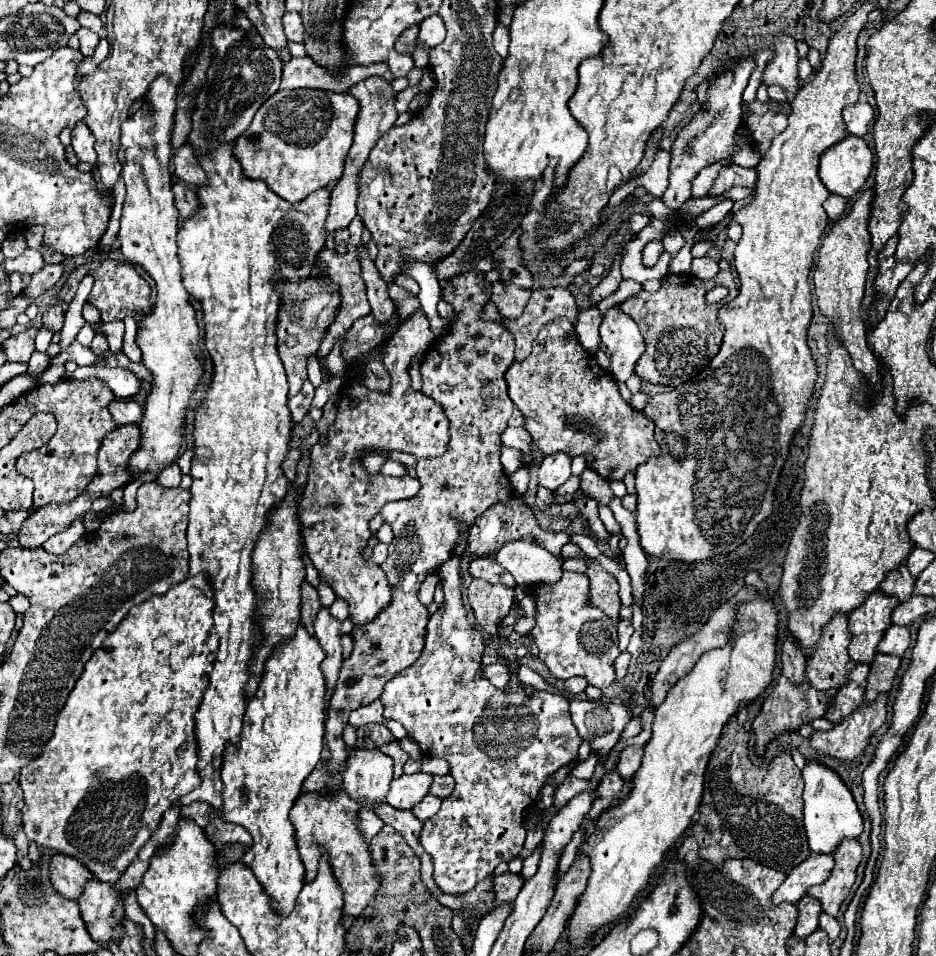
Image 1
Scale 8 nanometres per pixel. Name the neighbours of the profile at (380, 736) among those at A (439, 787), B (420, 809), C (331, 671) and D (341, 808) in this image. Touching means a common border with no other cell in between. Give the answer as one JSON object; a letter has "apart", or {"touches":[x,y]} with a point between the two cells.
{"A":"apart","B":"apart","C":"apart","D":"apart"}

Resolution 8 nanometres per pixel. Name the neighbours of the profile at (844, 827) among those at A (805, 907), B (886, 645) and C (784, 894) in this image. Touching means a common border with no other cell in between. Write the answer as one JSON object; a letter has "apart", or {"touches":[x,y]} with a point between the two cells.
{"A":"apart","B":"apart","C":{"touches":[821,854]}}

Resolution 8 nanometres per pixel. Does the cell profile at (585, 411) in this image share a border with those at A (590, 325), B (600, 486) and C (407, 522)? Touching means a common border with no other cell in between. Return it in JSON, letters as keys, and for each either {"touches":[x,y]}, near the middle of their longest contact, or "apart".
{"A":{"touches":[581,342]},"B":{"touches":[597,473]},"C":{"touches":[507,386]}}

